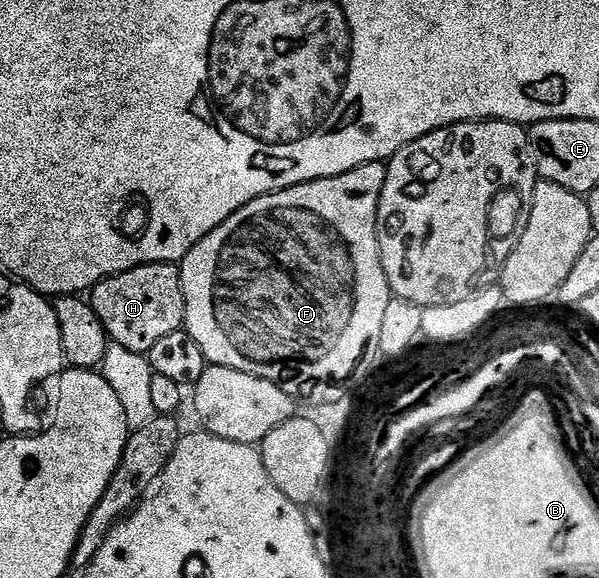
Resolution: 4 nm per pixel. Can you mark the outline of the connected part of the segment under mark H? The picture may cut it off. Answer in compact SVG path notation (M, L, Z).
M147 263L141 267L111 275L109 279L103 279L92 288L90 302L94 313L98 313L98 321L102 321L109 340L122 345L125 349L130 349L132 353L147 356L148 351L154 349L154 345L162 337L167 337L170 333L184 327L184 294L180 268L170 263Z

